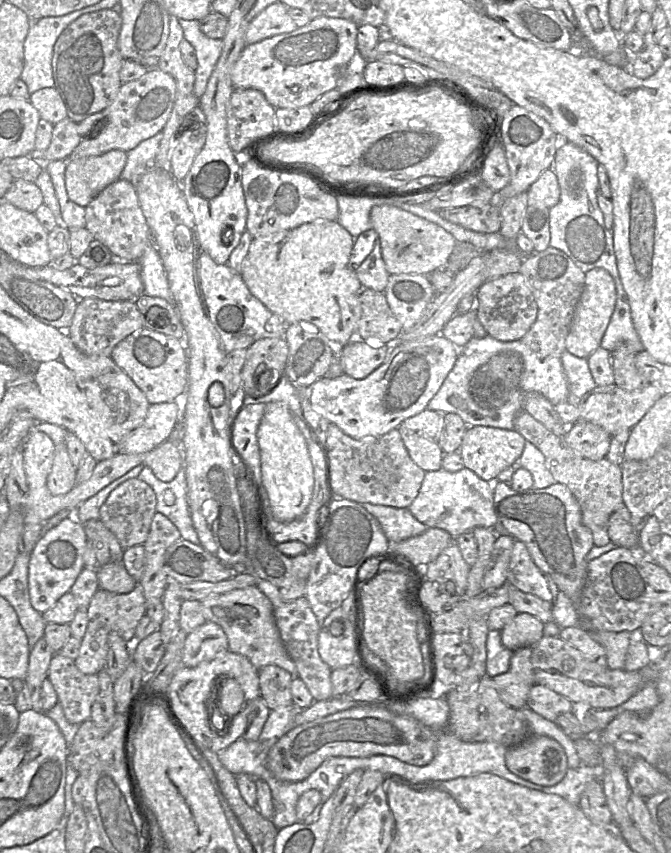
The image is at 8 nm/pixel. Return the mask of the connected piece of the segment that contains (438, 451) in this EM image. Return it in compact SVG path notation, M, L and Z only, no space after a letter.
M403 427L397 428L414 463L425 472L442 469L444 452L436 442L414 435Z

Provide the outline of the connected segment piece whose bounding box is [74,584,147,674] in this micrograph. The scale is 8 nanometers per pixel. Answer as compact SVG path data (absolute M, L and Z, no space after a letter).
M139 584L130 593L114 593L99 588L92 598L88 608L88 627L82 638L78 657L74 660L76 667L84 674L97 674L107 664L108 635L117 632L129 643L135 642L135 630L138 622L145 615L147 602Z

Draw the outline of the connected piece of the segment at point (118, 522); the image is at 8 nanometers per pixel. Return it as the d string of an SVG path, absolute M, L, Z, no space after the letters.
M139 478L121 483L108 496L100 508L99 519L117 537L123 549L143 544L149 534L150 525L156 513L156 495L150 485Z

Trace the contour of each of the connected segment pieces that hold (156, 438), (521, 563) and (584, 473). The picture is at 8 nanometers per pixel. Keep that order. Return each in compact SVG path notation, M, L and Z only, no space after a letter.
M175 401L150 404L144 423L126 437L120 453L140 454L159 446L170 438L177 424L177 415Z
M514 541L507 582L524 593L542 599L552 608L556 604L559 593L557 585L534 564L527 547L520 541Z
M524 409L515 414L513 424L514 429L544 455L556 483L567 486L578 501L583 524L591 530L594 546L604 547L609 544L611 542L608 536L609 518L621 505L624 505L620 466L605 458L597 461L581 457L566 446L562 436L549 431Z

